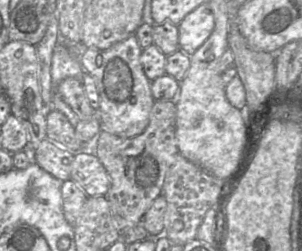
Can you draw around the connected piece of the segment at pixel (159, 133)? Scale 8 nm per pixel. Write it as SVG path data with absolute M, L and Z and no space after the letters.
M155 100L146 129L133 138L124 138L101 130L91 144L110 178L106 198L110 204L114 224L123 231L142 220L154 200L162 194L166 174L179 153L176 131L176 104Z

